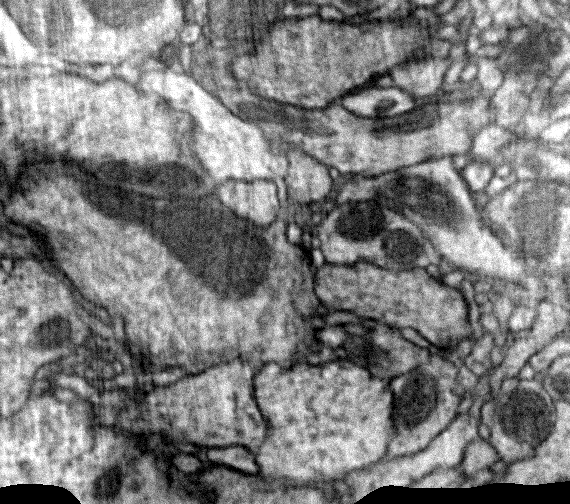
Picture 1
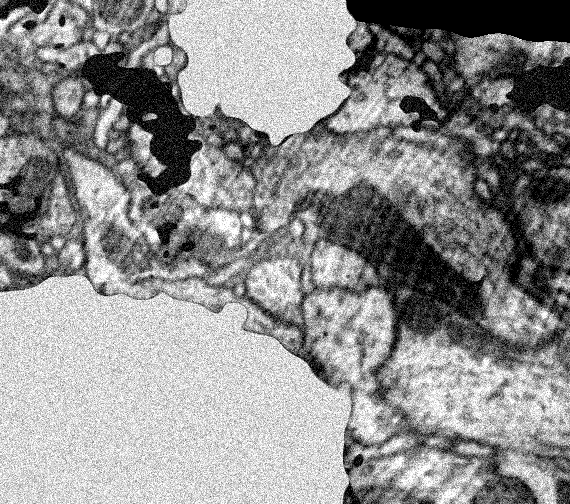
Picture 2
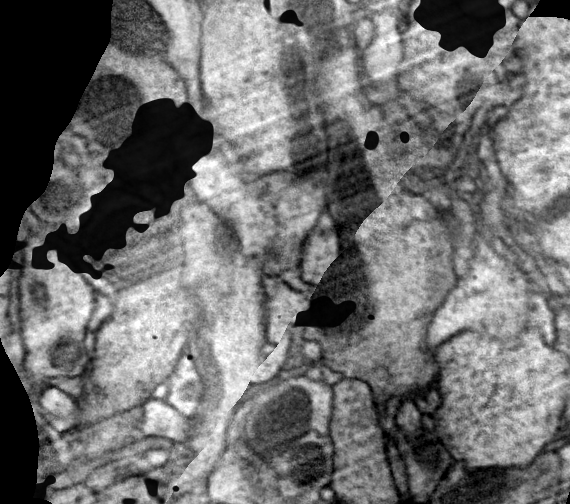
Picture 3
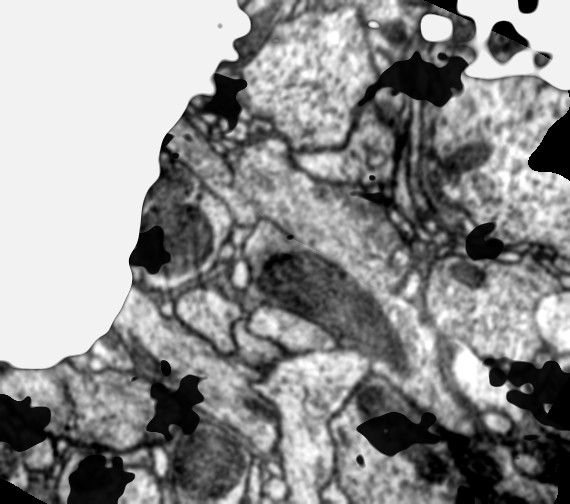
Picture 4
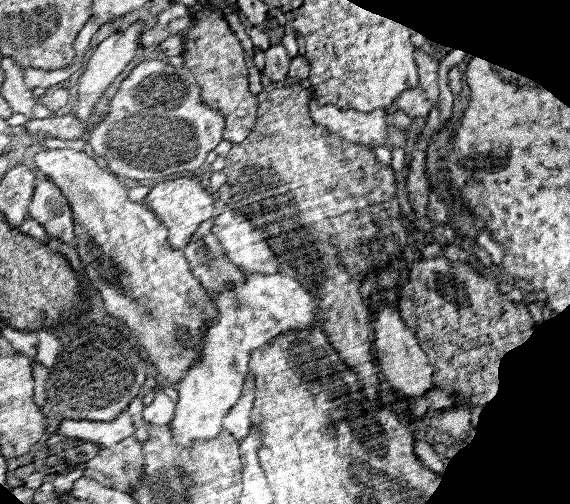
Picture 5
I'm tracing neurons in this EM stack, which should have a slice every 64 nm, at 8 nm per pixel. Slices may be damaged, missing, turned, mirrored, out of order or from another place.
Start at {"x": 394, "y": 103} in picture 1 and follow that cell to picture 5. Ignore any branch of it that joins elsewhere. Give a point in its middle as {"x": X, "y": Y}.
{"x": 51, "y": 211}

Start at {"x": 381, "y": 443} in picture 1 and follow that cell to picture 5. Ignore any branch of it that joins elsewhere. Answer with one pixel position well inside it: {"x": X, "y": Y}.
{"x": 354, "y": 38}

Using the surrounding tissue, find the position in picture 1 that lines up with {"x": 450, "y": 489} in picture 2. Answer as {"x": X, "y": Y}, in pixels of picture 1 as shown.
{"x": 84, "y": 29}

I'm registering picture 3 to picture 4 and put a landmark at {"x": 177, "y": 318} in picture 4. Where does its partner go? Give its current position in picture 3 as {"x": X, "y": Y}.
{"x": 267, "y": 336}

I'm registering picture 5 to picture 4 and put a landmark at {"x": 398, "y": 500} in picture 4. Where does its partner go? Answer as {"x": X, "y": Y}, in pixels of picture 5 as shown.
{"x": 295, "y": 449}

